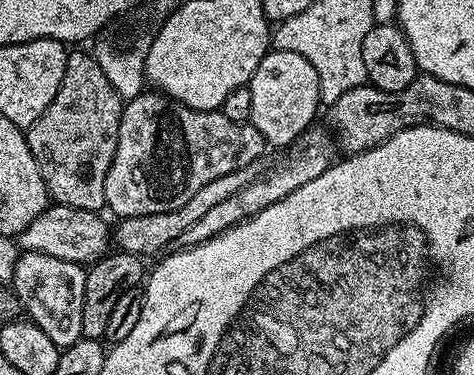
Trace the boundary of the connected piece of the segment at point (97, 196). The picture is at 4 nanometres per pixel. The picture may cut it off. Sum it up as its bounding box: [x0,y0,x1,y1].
[26,50,125,212]

